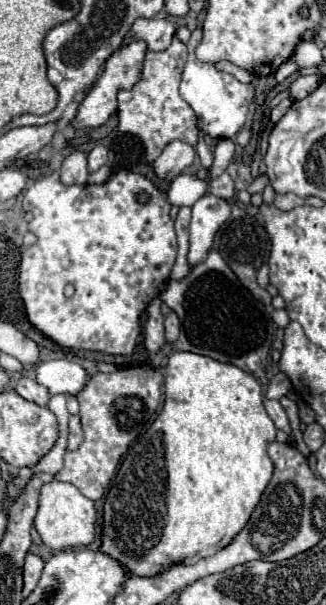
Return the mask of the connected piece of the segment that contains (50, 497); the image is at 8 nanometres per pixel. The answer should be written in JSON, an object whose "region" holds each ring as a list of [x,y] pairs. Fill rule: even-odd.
{"region":[[[51,481],[41,489],[35,527],[41,535],[41,541],[53,551],[63,551],[67,547],[85,547],[95,539],[95,533],[97,533],[95,503],[87,499],[75,485]]]}

